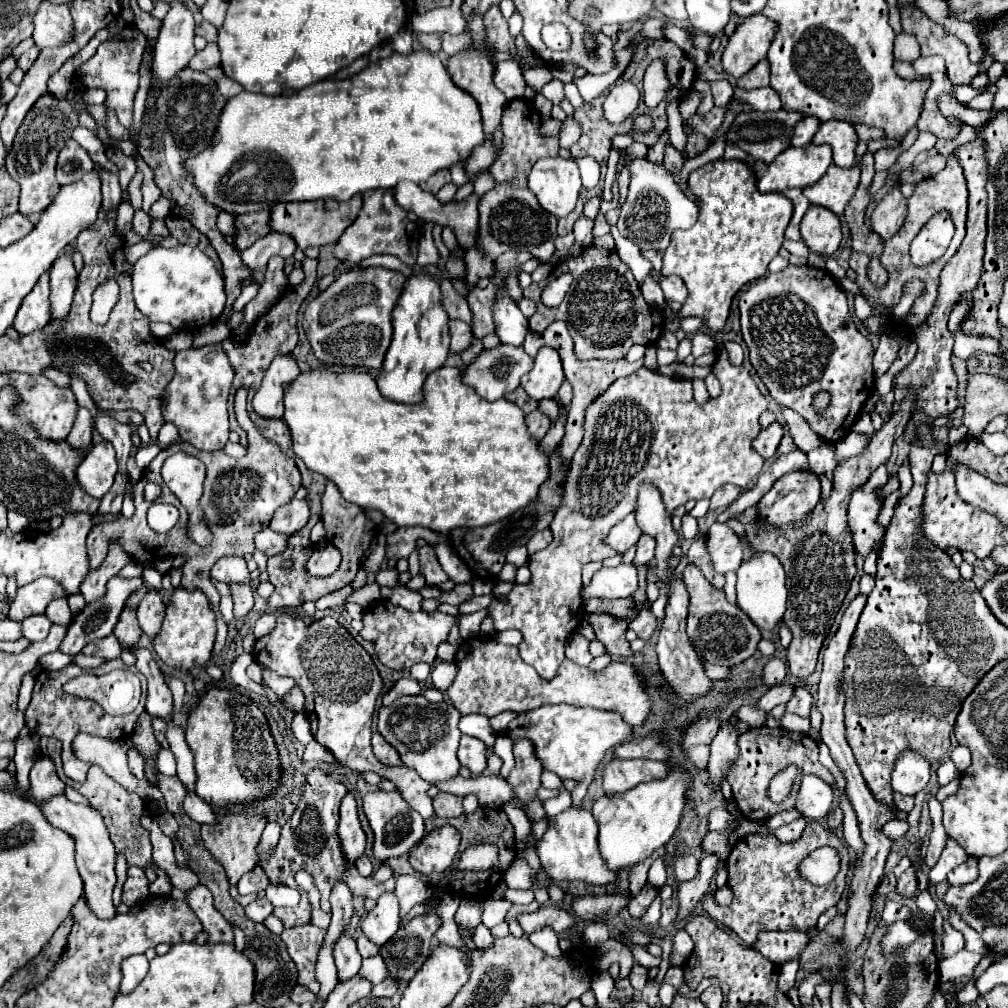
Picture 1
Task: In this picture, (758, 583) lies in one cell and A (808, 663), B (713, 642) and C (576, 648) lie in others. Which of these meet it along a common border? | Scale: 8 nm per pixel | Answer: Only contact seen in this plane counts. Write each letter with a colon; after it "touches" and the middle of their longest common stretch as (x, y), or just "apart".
A: touches (784, 581)
B: touches (747, 616)
C: apart

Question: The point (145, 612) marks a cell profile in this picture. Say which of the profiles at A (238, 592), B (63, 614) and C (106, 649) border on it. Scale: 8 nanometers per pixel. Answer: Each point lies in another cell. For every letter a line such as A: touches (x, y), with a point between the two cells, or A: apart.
A: apart
B: apart
C: apart

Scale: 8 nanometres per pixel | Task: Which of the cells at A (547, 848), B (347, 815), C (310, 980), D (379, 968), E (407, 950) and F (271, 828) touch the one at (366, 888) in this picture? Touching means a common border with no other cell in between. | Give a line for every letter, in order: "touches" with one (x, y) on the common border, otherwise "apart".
A: apart
B: touches (336, 829)
C: touches (293, 926)
D: apart
E: apart
F: touches (278, 837)

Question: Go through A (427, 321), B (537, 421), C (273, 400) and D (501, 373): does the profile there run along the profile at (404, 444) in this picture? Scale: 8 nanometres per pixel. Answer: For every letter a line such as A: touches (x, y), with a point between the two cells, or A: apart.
A: touches (405, 402)
B: touches (527, 429)
C: touches (284, 394)
D: touches (477, 390)

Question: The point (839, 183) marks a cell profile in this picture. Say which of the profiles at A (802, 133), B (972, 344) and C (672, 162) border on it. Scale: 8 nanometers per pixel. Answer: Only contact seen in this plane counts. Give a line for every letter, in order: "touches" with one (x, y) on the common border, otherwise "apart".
A: apart
B: apart
C: apart

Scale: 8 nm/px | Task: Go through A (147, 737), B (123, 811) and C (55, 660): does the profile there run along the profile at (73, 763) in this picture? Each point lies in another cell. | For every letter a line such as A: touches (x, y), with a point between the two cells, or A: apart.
A: touches (135, 722)
B: touches (61, 745)
C: touches (58, 669)

